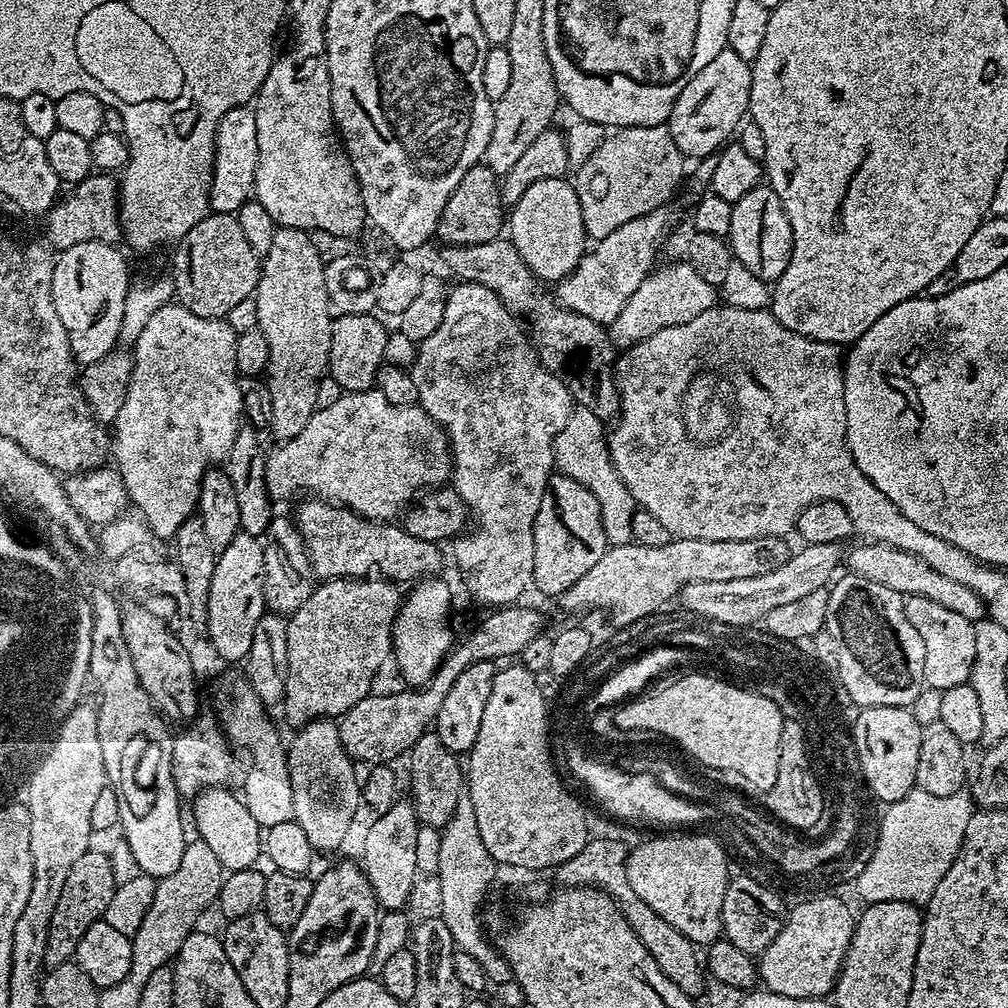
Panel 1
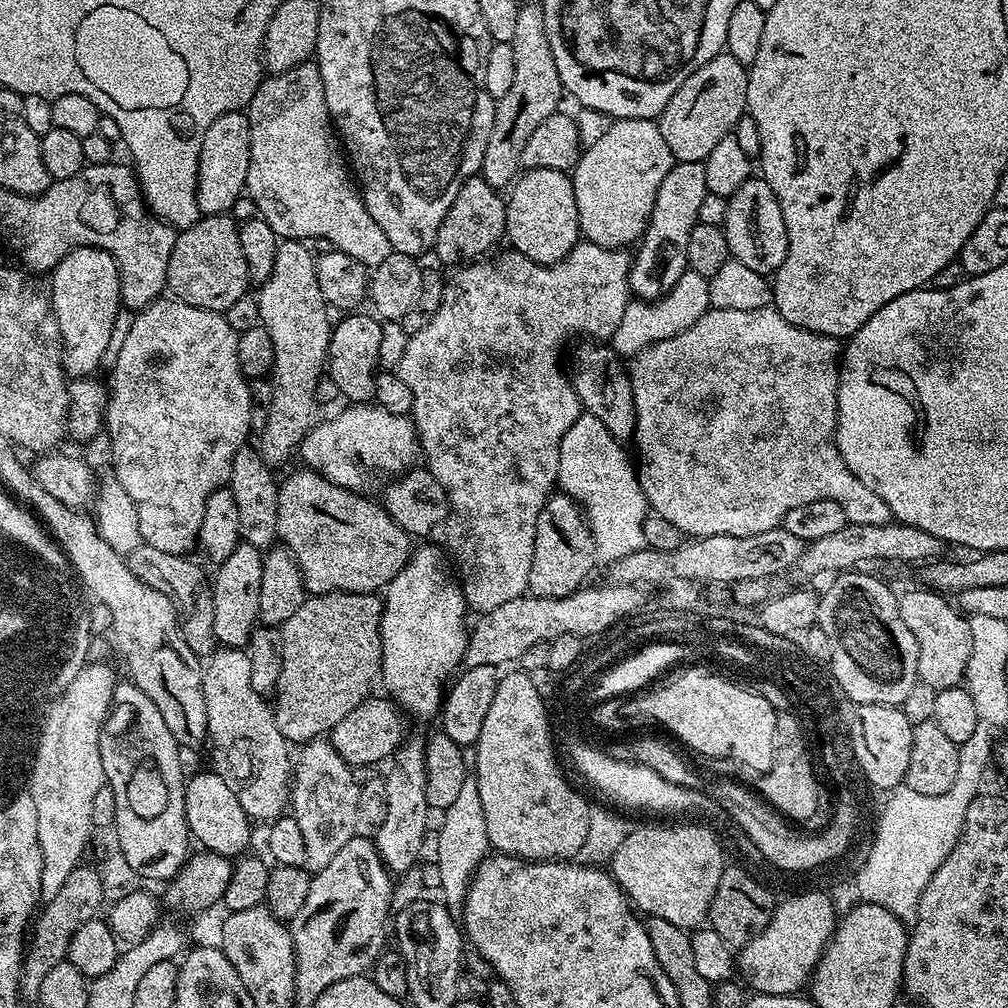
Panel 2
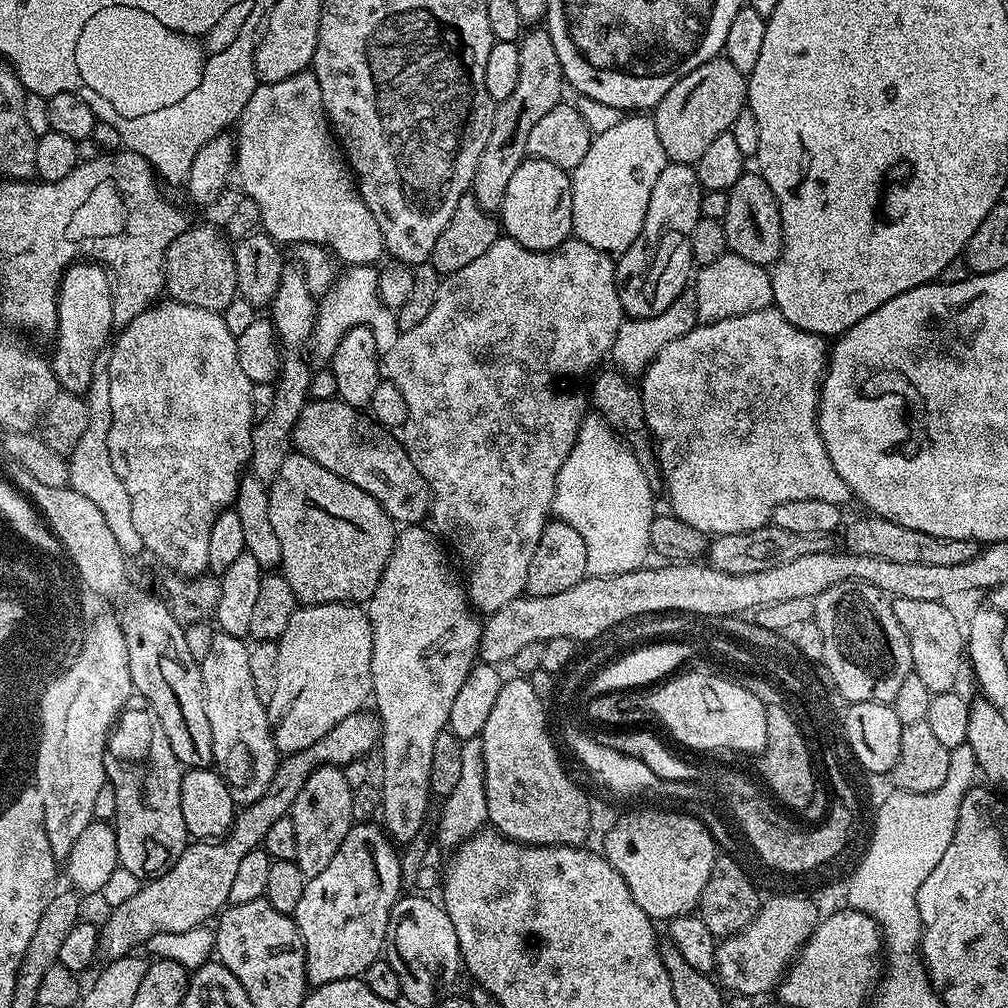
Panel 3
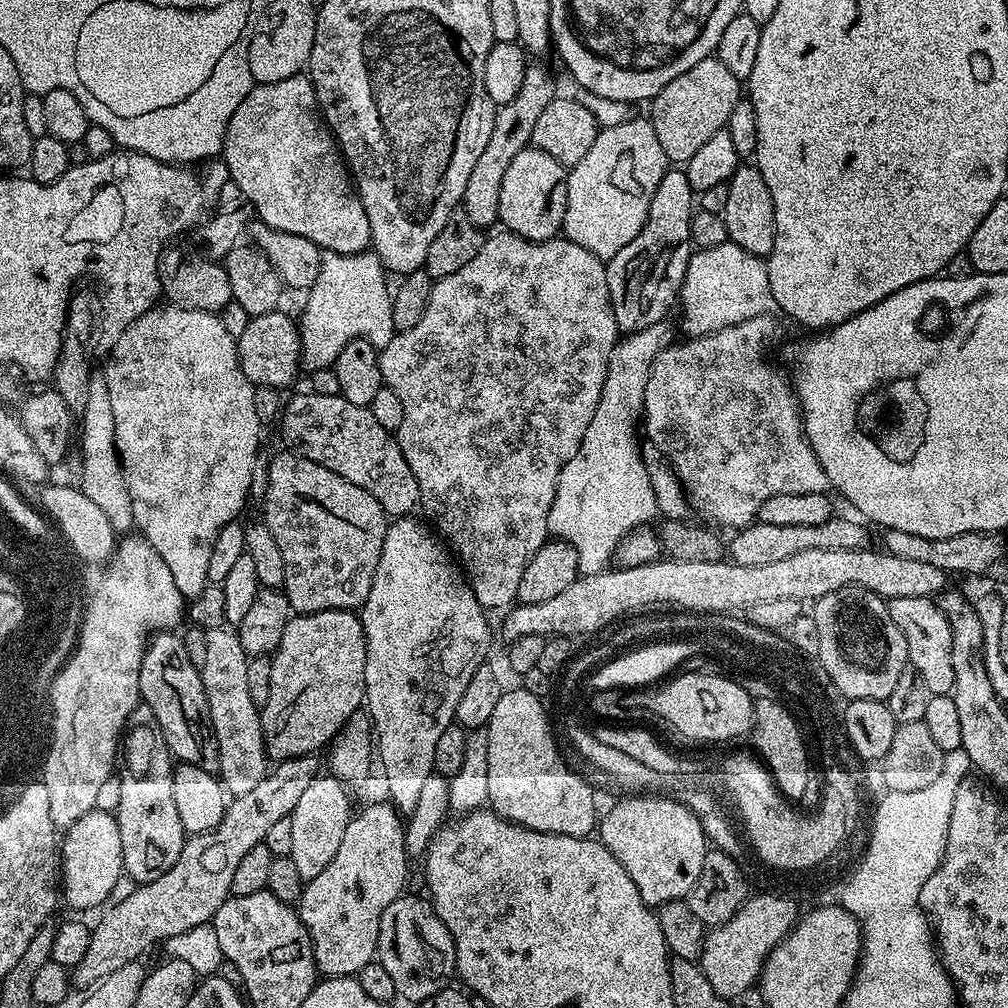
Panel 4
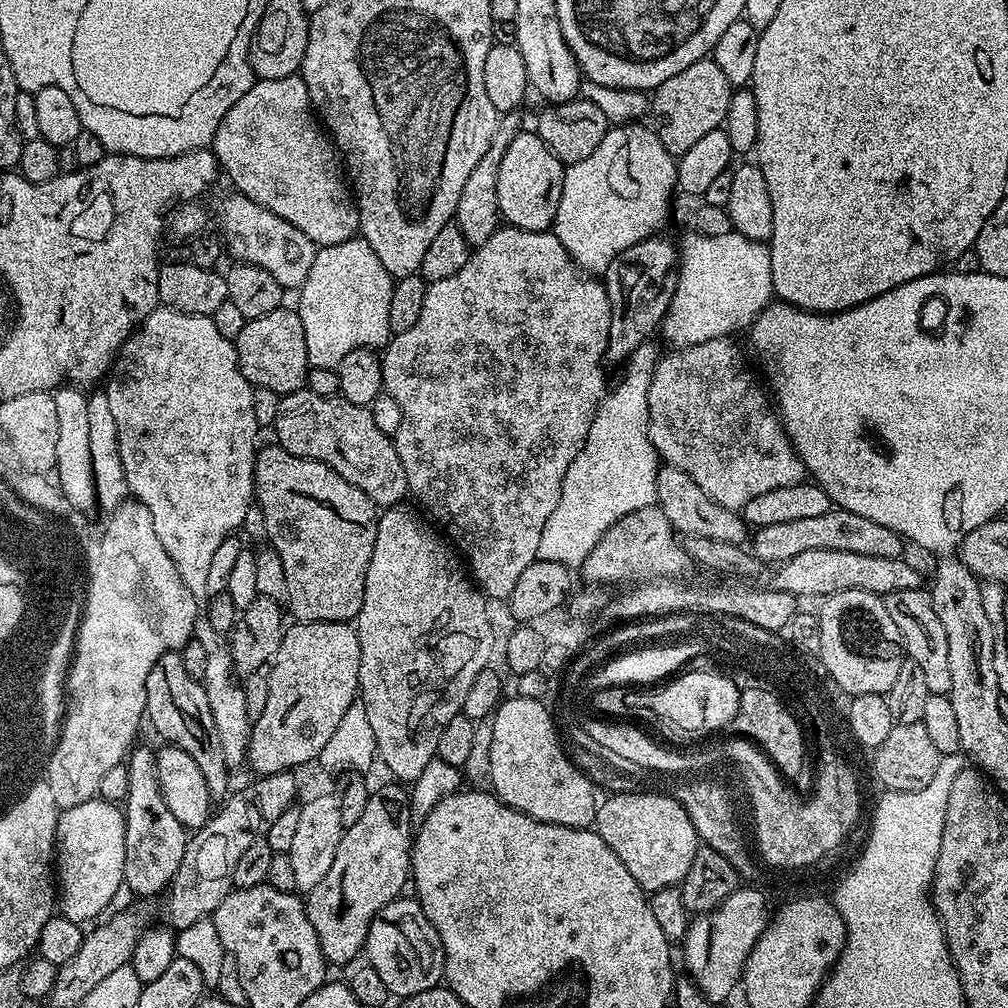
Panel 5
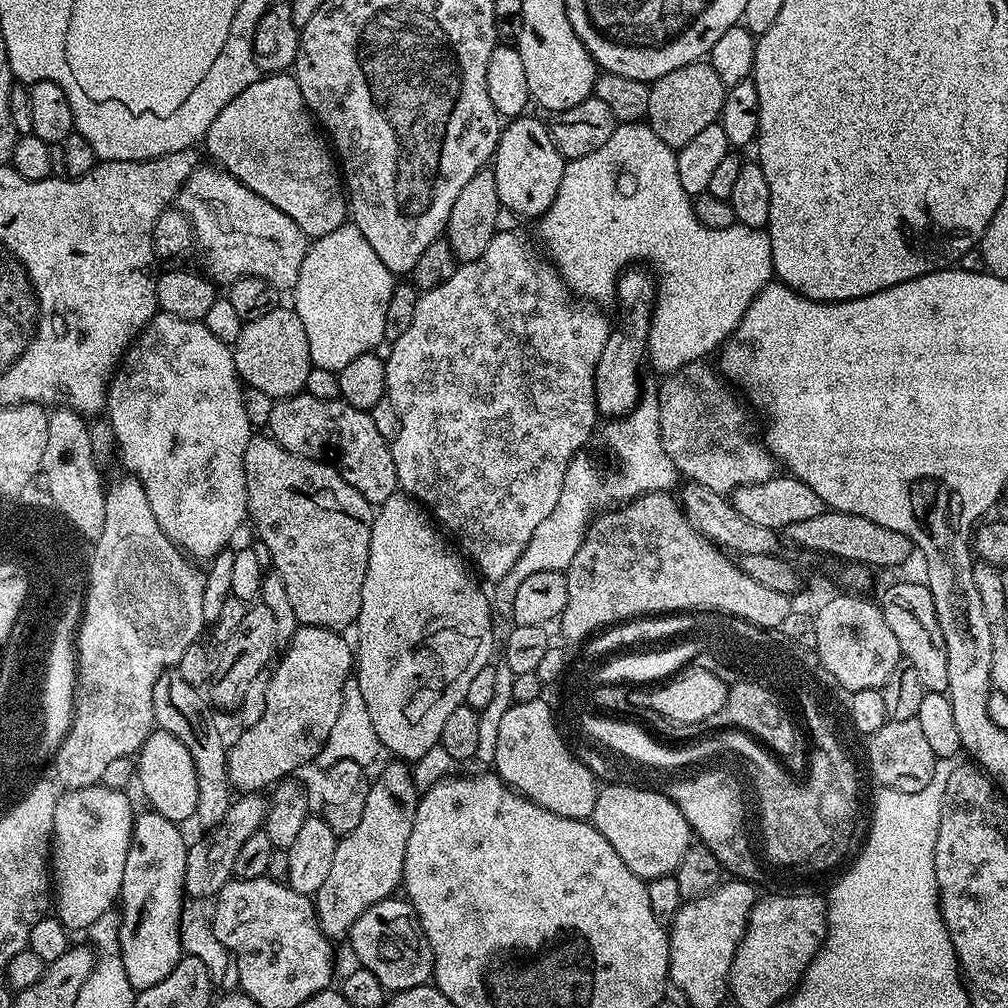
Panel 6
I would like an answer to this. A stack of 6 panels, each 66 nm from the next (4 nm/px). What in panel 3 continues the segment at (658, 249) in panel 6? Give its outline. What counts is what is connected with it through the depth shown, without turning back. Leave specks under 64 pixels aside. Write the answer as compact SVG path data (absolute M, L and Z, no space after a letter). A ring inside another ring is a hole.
M632 114L622 118L618 126L605 132L593 135L590 150L586 150L586 158L571 169L572 178L572 231L575 239L594 246L594 250L609 254L621 254L638 238L646 218L647 206L650 203L654 182L663 168L669 164L668 155L662 150L662 142L658 138L658 130L651 119L644 114ZM725 254L718 258L718 262L703 265L695 273L694 291L696 314L704 322L734 318L738 314L750 314L754 310L773 307L772 277L769 269L763 264L746 262L746 258L741 256Z

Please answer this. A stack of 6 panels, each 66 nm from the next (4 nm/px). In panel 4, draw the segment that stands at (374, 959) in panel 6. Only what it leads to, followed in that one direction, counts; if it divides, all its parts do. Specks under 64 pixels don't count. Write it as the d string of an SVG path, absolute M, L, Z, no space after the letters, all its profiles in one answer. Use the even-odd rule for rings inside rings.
M402 894L382 913L378 930L376 960L390 973L396 995L402 1001L419 1002L449 987L456 970L456 955L450 930L438 918L427 899Z

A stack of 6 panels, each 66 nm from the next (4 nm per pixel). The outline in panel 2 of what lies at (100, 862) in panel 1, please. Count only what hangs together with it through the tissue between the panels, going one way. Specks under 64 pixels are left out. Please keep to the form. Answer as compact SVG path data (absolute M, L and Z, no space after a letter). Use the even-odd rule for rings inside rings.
M87 866L75 868L70 874L70 878L66 878L62 890L58 890L58 894L54 894L54 898L46 901L43 905L44 910L42 908L35 917L34 929L31 931L20 970L20 996L23 1001L26 999L35 1003L39 999L42 978L46 978L50 966L58 966L58 962L68 958L70 938L74 938L74 934L77 933L78 926L82 926L82 922L93 919L99 913L96 911L99 910L100 904L104 903L102 878L99 871L95 867L87 868Z

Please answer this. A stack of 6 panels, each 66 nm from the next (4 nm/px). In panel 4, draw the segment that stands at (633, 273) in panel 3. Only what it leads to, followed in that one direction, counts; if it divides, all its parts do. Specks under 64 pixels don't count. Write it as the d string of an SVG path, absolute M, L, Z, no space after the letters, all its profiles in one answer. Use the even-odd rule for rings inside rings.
M668 169L658 182L642 230L605 263L619 333L637 332L657 324L667 319L670 308L675 307L692 253L689 222L693 211L694 193L683 169Z

